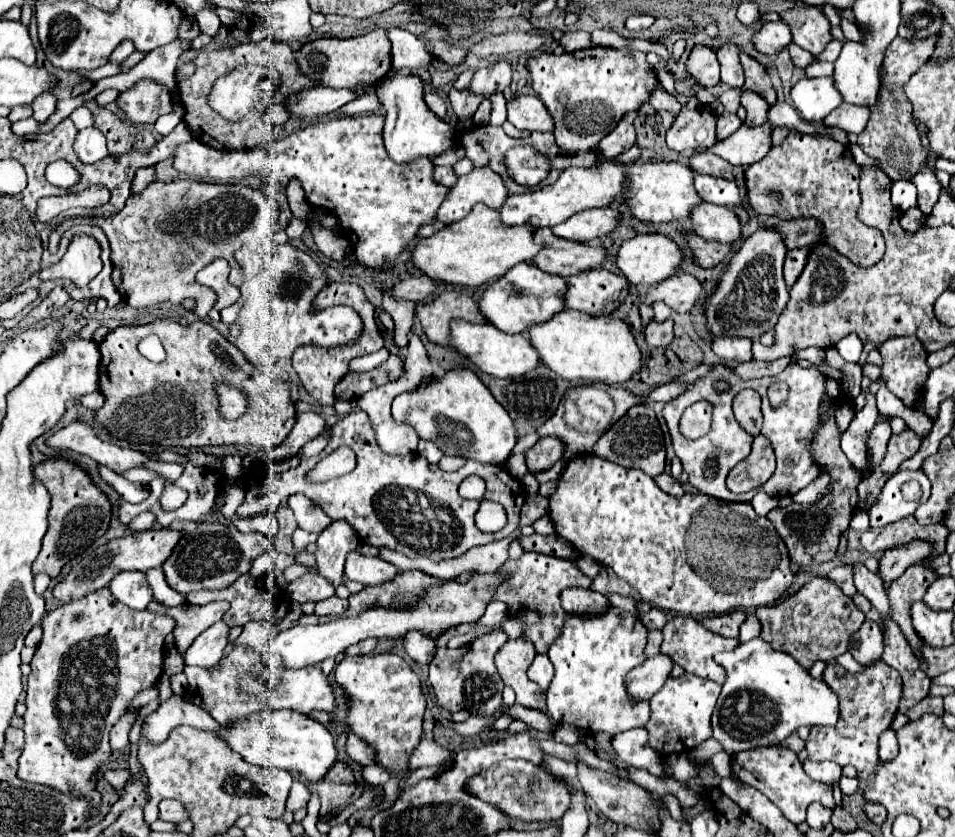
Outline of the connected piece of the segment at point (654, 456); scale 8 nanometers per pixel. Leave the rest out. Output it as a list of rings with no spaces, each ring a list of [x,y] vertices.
[[[638,404],[632,406],[592,448],[592,454],[610,460],[614,464],[620,464],[624,468],[640,468],[648,476],[658,476],[664,472],[666,466],[666,448],[660,424],[656,420],[656,414],[650,406]]]

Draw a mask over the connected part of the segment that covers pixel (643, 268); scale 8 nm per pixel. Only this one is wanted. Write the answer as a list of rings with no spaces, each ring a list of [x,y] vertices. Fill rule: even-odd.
[[[636,234],[630,240],[624,240],[618,248],[616,254],[616,268],[620,270],[620,274],[624,274],[624,278],[632,284],[632,286],[640,286],[640,284],[658,284],[662,280],[666,280],[668,276],[676,274],[682,262],[682,252],[680,248],[666,236],[662,234]]]

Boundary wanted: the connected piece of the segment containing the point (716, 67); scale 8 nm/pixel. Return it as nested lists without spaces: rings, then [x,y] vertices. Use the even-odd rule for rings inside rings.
[[[696,46],[690,52],[686,66],[692,78],[698,80],[706,88],[716,86],[720,82],[720,64],[716,60],[716,54],[710,52],[706,46]]]

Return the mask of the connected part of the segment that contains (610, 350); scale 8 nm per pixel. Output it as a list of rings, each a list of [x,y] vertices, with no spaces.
[[[564,310],[544,324],[528,326],[526,332],[540,356],[540,364],[564,380],[616,384],[630,380],[642,366],[642,354],[628,324],[614,316],[590,316],[578,310]]]

